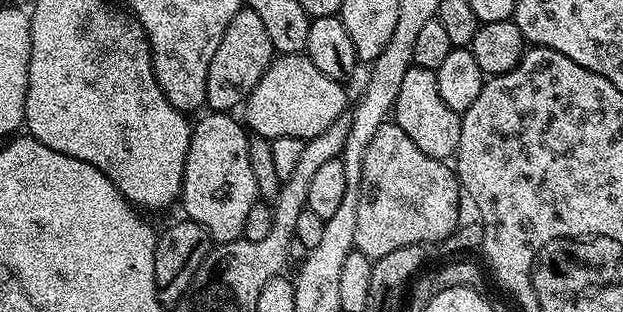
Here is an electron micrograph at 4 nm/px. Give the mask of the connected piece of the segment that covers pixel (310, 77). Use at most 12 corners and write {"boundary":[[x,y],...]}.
{"boundary":[[306,53],[272,59],[241,115],[262,139],[325,133],[346,86]]}

